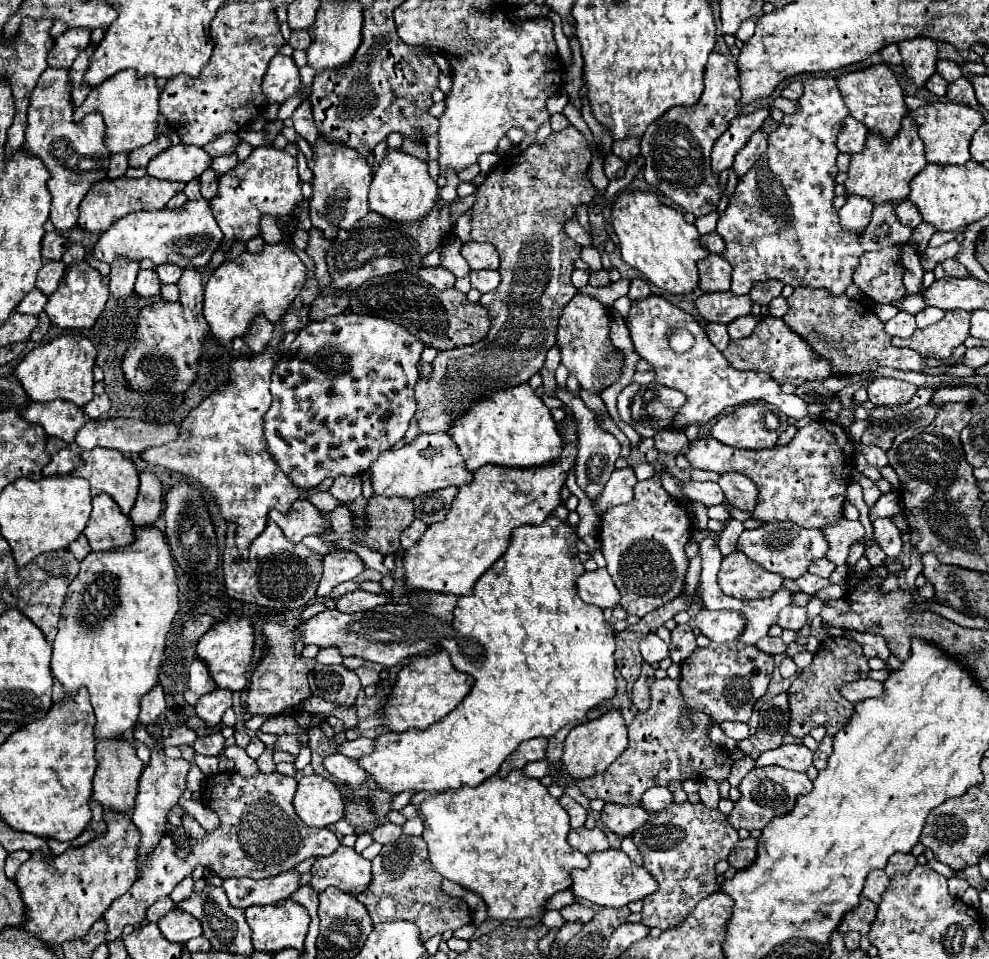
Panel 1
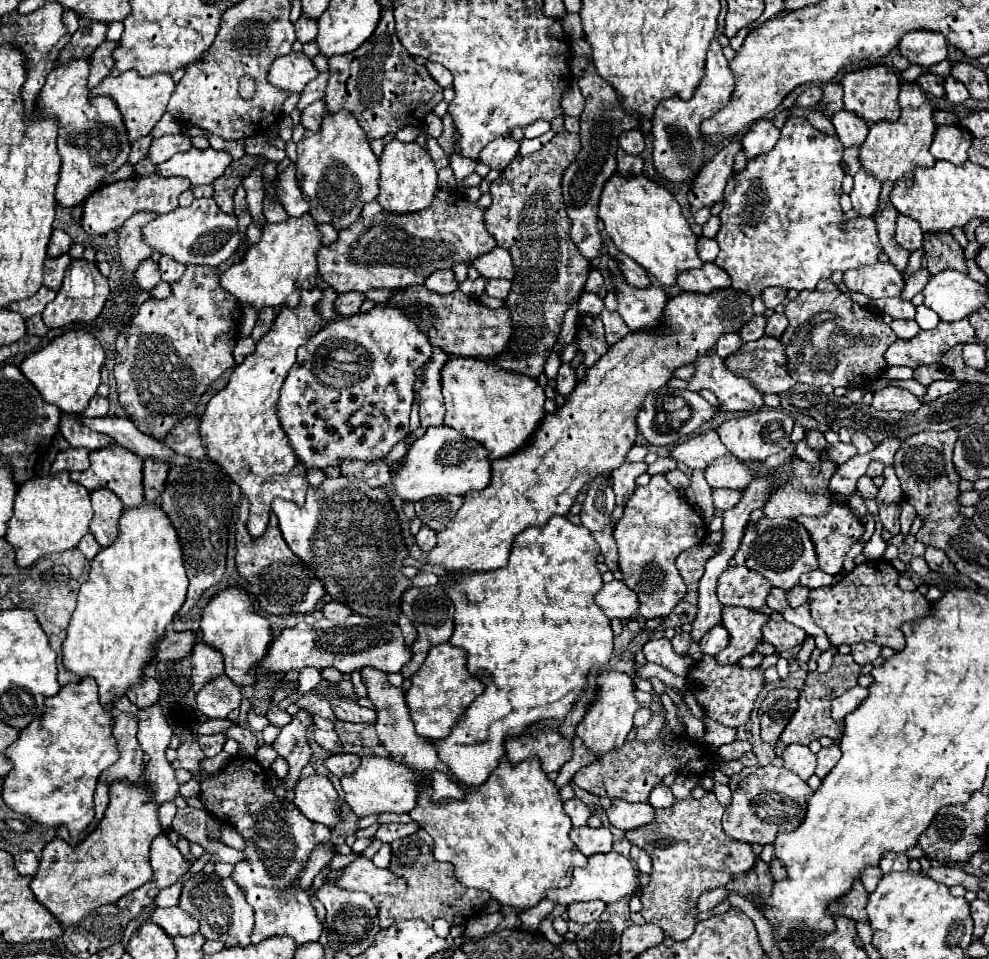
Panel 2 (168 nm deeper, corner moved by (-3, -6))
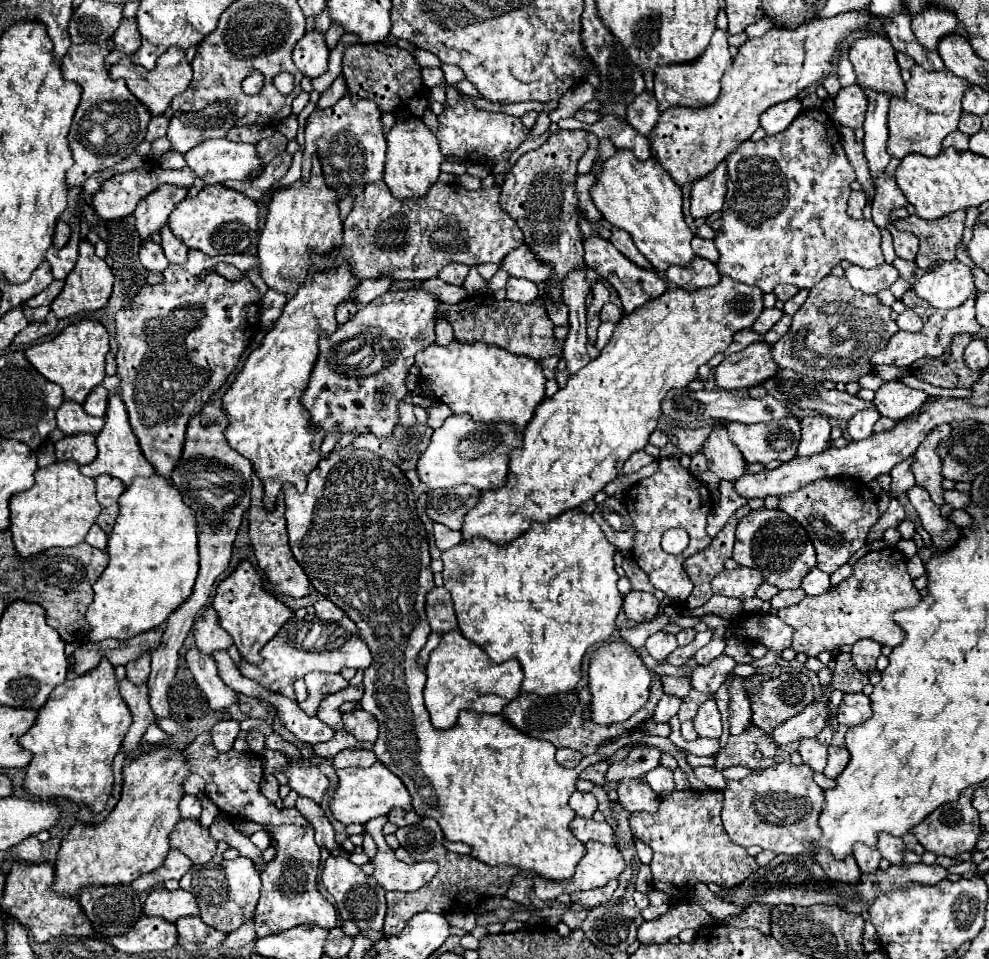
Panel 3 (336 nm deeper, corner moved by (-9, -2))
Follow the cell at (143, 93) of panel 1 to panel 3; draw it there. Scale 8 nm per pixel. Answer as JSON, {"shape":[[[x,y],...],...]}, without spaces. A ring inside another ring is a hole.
{"shape":[[[168,48],[156,62],[156,68],[154,70],[144,70],[136,64],[130,62],[130,56],[124,56],[120,58],[120,62],[116,62],[114,66],[110,66],[110,78],[112,80],[118,80],[122,78],[128,86],[128,90],[148,108],[148,112],[152,116],[160,116],[164,114],[164,110],[170,106],[172,98],[178,96],[180,92],[184,92],[192,80],[192,68],[190,64],[186,62],[186,56],[184,56],[184,50],[180,48]]]}

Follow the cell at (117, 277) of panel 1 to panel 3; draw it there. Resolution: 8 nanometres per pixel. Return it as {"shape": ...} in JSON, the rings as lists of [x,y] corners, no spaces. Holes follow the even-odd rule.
{"shape":[[[164,184],[164,188],[158,188],[156,192],[152,192],[152,196],[146,196],[138,202],[134,210],[134,220],[142,242],[150,240],[152,234],[160,234],[160,228],[166,224],[168,214],[172,212],[172,208],[176,208],[178,202],[186,198],[186,194],[188,188]]]}

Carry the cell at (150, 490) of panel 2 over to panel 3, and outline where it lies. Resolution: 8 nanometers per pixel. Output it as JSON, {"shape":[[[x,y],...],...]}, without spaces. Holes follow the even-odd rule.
{"shape":[[[190,250],[190,254],[188,254],[188,264],[180,264],[180,266],[174,266],[174,264],[170,264],[170,266],[168,266],[168,268],[166,268],[166,270],[164,270],[164,272],[162,272],[162,276],[164,276],[164,282],[162,282],[162,284],[156,284],[156,286],[148,286],[148,284],[146,284],[146,286],[144,286],[144,288],[142,288],[142,290],[140,290],[140,294],[138,294],[138,296],[136,296],[136,298],[134,298],[134,300],[132,300],[132,304],[130,304],[130,306],[128,306],[128,308],[124,308],[124,310],[120,310],[120,312],[118,312],[118,314],[116,314],[116,340],[118,340],[118,354],[116,354],[116,364],[118,364],[118,376],[120,376],[120,380],[122,380],[122,382],[120,382],[120,398],[122,398],[122,402],[124,402],[124,404],[126,404],[126,410],[128,410],[128,416],[130,416],[130,424],[132,424],[132,430],[134,430],[134,434],[136,434],[136,436],[138,436],[138,442],[140,442],[140,448],[142,448],[142,452],[144,452],[144,456],[146,456],[146,458],[148,458],[148,462],[150,462],[150,464],[152,464],[152,466],[154,466],[154,470],[156,470],[156,474],[158,474],[158,476],[162,476],[162,478],[166,478],[166,480],[168,480],[168,478],[170,478],[170,474],[172,474],[172,470],[174,470],[174,466],[176,466],[176,464],[178,464],[178,460],[180,460],[180,454],[182,454],[182,444],[184,444],[184,432],[186,432],[186,424],[188,424],[188,420],[190,420],[190,418],[192,418],[192,416],[194,416],[194,414],[196,414],[196,412],[198,412],[198,410],[200,410],[200,406],[202,406],[202,404],[206,404],[206,402],[208,402],[208,398],[210,398],[210,396],[212,396],[212,394],[214,394],[214,392],[216,392],[216,390],[218,390],[218,388],[220,388],[220,386],[222,386],[222,384],[224,384],[224,382],[226,382],[226,378],[228,378],[228,374],[230,374],[230,372],[232,372],[232,370],[234,370],[234,368],[236,368],[236,364],[238,364],[238,360],[240,360],[240,356],[242,356],[242,352],[244,352],[244,350],[246,350],[246,346],[248,346],[248,344],[250,344],[250,340],[252,340],[252,336],[256,336],[256,332],[258,332],[258,330],[260,330],[260,324],[258,324],[258,322],[260,322],[260,312],[258,312],[258,310],[260,310],[260,306],[258,306],[258,302],[260,302],[260,298],[258,298],[258,290],[256,290],[256,288],[254,288],[254,286],[252,286],[252,282],[250,282],[250,280],[248,280],[248,278],[246,278],[246,276],[242,276],[242,278],[240,278],[240,280],[226,280],[226,278],[224,278],[224,276],[220,276],[220,274],[216,274],[216,272],[214,272],[214,270],[212,270],[212,268],[214,268],[214,266],[216,266],[216,264],[218,264],[218,262],[226,262],[226,264],[232,264],[232,266],[236,266],[236,268],[238,268],[238,270],[240,270],[240,272],[246,272],[246,270],[248,270],[248,268],[256,268],[256,266],[258,266],[258,264],[256,264],[256,256],[246,256],[246,254],[226,254],[226,256],[216,256],[216,258],[210,258],[210,256],[204,256],[204,254],[202,254],[202,252],[200,252],[200,250]],[[204,270],[212,270],[212,272],[208,272],[208,274],[206,274],[206,278],[204,278],[204,280],[198,280],[198,276],[200,276],[200,274],[202,274],[202,272],[204,272]]]}

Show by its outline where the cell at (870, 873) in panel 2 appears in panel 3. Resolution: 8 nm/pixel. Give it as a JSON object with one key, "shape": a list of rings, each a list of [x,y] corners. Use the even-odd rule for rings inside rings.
{"shape":[[[856,844],[856,848],[854,848],[854,858],[856,858],[856,862],[858,862],[858,866],[860,866],[860,870],[862,870],[864,874],[876,872],[876,870],[878,870],[878,864],[880,864],[880,860],[882,860],[880,852],[878,852],[876,848],[868,848],[866,844]]]}

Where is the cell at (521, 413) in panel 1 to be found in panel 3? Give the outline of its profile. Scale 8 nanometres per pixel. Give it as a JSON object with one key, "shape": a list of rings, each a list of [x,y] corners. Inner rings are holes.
{"shape":[[[450,342],[448,346],[428,346],[424,352],[416,356],[416,366],[420,366],[422,378],[430,382],[430,386],[438,392],[438,400],[444,402],[454,414],[470,414],[474,422],[508,422],[516,430],[524,430],[524,426],[530,422],[534,416],[536,406],[544,400],[544,386],[546,378],[542,374],[542,368],[538,366],[536,360],[528,356],[516,356],[510,352],[504,352],[502,348],[496,346],[486,346],[486,344],[460,344],[460,342]]]}

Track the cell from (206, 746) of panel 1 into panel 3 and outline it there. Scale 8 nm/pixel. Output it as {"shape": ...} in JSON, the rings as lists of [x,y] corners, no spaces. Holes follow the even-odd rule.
{"shape":[[[222,720],[222,722],[218,722],[218,724],[210,730],[214,748],[216,748],[218,752],[228,752],[228,750],[232,750],[232,744],[234,744],[238,732],[240,732],[240,726],[238,726],[236,720]]]}

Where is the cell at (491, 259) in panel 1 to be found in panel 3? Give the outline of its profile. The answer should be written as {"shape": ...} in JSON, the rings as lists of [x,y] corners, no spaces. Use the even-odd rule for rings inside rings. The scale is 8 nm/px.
{"shape":[[[524,246],[510,250],[500,268],[514,278],[526,278],[536,284],[544,282],[548,276],[548,268],[544,268],[544,264],[540,264],[540,260],[536,260],[536,256],[532,256]]]}

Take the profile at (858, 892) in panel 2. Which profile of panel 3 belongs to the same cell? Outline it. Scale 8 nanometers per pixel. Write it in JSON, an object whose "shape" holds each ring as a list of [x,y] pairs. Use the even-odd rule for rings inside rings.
{"shape":[[[818,852],[814,856],[814,860],[824,868],[824,872],[828,874],[830,880],[852,884],[852,886],[860,884],[862,872],[860,872],[860,868],[852,856],[848,856],[848,860],[836,860],[836,858],[828,856],[828,852]]]}

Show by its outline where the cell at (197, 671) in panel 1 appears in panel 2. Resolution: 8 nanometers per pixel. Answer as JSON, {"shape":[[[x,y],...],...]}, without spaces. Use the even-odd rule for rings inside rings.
{"shape":[[[198,640],[192,646],[190,652],[190,662],[192,662],[192,682],[194,682],[194,690],[198,692],[206,682],[210,682],[212,678],[224,674],[224,662],[222,662],[222,654],[216,648],[210,648],[206,642]]]}

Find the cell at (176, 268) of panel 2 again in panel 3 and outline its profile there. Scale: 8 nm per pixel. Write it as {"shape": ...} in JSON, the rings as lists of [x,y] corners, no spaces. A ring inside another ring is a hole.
{"shape":[[[162,228],[160,230],[160,236],[162,236],[162,248],[164,248],[164,254],[168,258],[170,264],[184,264],[188,260],[188,246],[184,246],[182,240],[176,240],[170,232],[170,228]]]}

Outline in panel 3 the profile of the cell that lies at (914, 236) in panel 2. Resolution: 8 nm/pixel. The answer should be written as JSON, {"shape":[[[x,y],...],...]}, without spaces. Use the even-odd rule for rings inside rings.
{"shape":[[[890,228],[890,232],[894,238],[896,256],[900,256],[904,260],[914,260],[918,254],[918,236],[914,236],[912,232],[900,232],[896,228]]]}

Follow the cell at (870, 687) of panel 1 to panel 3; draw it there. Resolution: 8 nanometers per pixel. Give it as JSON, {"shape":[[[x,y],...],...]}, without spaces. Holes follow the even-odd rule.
{"shape":[[[864,692],[844,694],[838,706],[838,716],[836,716],[840,724],[856,726],[868,720],[868,716],[872,716],[872,708],[870,708],[870,698]]]}

